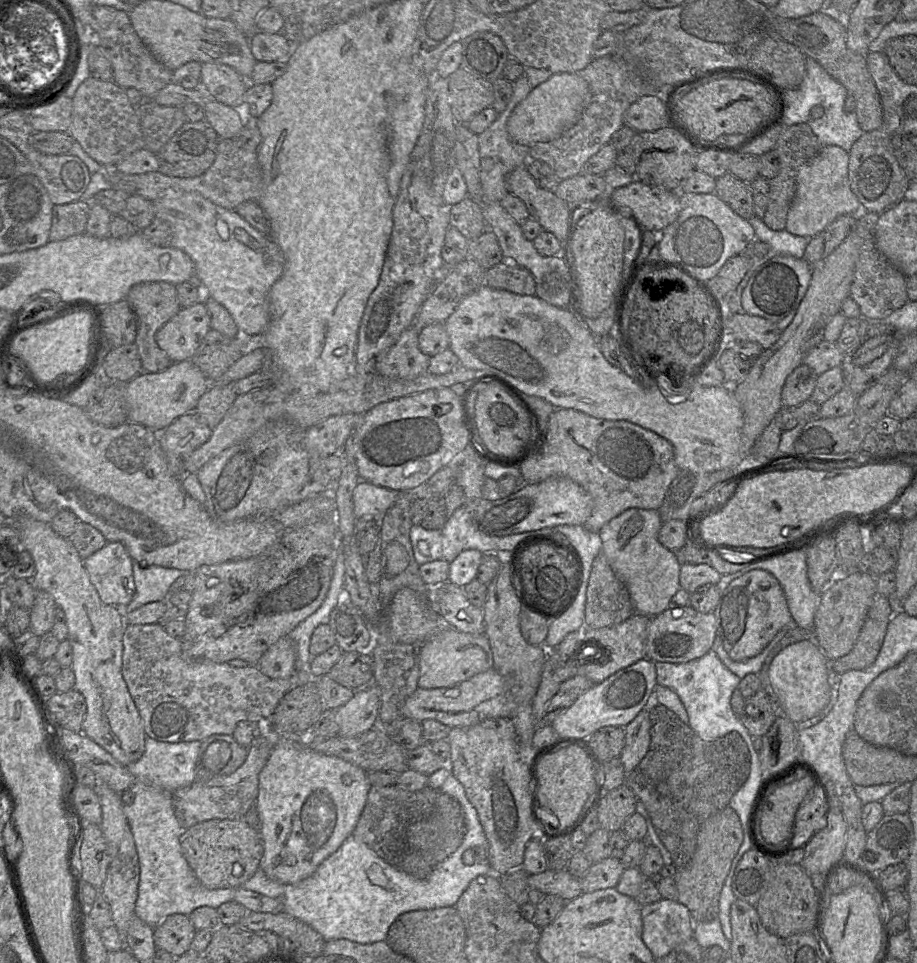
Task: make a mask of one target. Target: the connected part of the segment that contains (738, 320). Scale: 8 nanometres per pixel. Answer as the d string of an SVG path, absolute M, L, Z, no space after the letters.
M722 313L722 337L725 344L725 336L727 335L731 341L742 340L751 341L759 344L763 350L770 348L779 339L781 331L778 329L776 323L771 322L759 316L742 314L726 315Z

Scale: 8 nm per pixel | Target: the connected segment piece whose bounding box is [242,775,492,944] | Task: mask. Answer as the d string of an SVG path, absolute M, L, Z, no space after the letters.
M450 775L440 789L460 803L467 831L458 849L439 863L425 880L411 878L350 835L310 876L297 883L276 882L259 868L242 887L280 899L283 912L312 927L325 941L347 939L360 944L385 941L390 925L399 915L413 910L455 906L472 880L492 872L489 859L472 865L465 865L462 861L466 850L489 846L478 812L469 801L463 785Z

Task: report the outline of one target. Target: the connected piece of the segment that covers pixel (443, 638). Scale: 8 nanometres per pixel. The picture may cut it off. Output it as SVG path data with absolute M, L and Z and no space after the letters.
M443 629L421 645L418 687L421 689L454 687L491 668L493 668L493 655L485 634L477 635L455 629Z

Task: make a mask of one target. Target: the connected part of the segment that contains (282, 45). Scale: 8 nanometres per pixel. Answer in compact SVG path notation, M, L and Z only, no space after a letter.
M257 31L248 37L251 52L256 61L260 62L285 61L288 63L292 48L295 47L281 33Z

